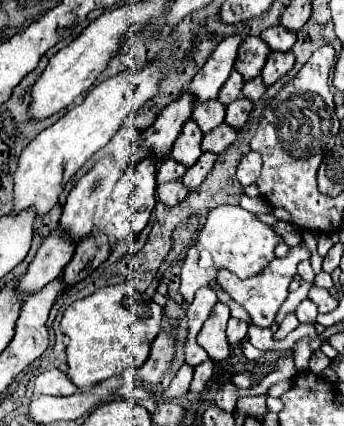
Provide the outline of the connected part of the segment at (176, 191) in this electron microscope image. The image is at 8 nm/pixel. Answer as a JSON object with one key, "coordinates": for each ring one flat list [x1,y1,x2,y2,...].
{"coordinates":[[174,181,174,183,158,185,158,187,156,187,156,193,158,193,158,199,160,199,166,207,174,207,174,205,182,203,182,199,188,195,188,189,186,189,180,181]]}

